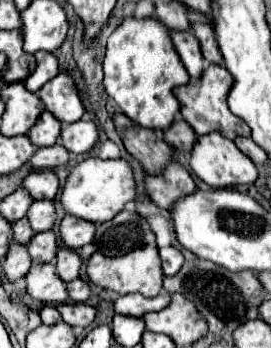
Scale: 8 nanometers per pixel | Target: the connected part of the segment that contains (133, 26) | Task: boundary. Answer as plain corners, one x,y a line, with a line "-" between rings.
125,17
107,41
107,53
103,61
105,91
115,99
119,109
137,125
147,129
167,129
181,109
173,89
185,85
189,75
171,43
165,25
159,25
153,17
135,19

